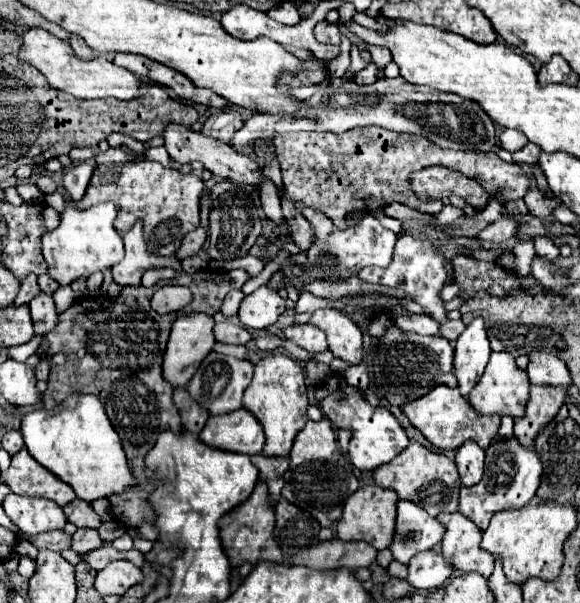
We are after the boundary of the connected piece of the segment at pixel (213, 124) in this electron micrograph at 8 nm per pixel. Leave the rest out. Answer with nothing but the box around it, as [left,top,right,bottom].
[203,106,243,142]

